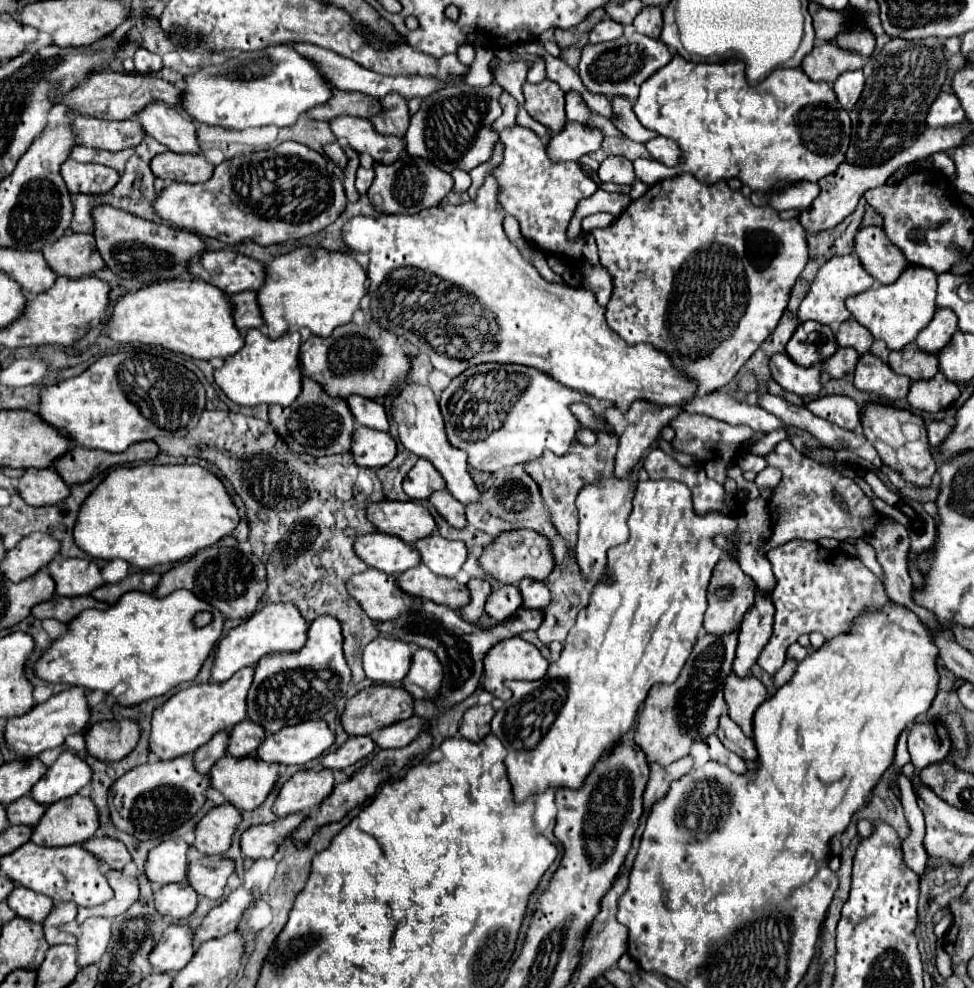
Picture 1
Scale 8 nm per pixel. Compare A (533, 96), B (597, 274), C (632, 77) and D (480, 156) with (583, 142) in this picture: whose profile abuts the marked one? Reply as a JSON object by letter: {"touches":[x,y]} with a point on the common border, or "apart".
{"A":{"touches":[560,130]},"B":{"touches":[559,161]},"C":"apart","D":"apart"}

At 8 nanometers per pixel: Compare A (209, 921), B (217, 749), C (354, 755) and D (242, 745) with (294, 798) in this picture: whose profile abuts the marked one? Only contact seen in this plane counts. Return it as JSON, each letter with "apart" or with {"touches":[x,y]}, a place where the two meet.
{"A":"apart","B":"apart","C":{"touches":[327,768]},"D":"apart"}

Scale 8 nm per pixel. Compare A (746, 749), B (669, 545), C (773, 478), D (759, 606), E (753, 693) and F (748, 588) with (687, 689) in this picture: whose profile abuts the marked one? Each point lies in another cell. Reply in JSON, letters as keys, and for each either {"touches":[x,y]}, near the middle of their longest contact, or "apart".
{"A":{"touches":[718,721]},"B":{"touches":[665,683]},"C":"apart","D":{"touches":[735,650]},"E":{"touches":[723,691]},"F":{"touches":[719,634]}}

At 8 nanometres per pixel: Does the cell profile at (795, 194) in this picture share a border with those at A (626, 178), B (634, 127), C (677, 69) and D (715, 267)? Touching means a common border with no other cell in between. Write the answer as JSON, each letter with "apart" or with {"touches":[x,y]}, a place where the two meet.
{"A":"apart","B":"apart","C":{"touches":[809,180]},"D":{"touches":[773,207]}}

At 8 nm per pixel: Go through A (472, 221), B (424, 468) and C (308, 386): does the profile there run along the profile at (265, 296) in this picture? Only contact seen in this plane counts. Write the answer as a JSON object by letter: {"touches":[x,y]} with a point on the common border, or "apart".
{"A":{"touches":[366,280]},"B":"apart","C":"apart"}

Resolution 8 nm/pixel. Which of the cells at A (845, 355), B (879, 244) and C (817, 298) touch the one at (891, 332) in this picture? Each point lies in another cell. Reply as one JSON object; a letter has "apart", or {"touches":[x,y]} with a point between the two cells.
{"A":"apart","B":{"touches":[895,279]},"C":{"touches":[855,294]}}

